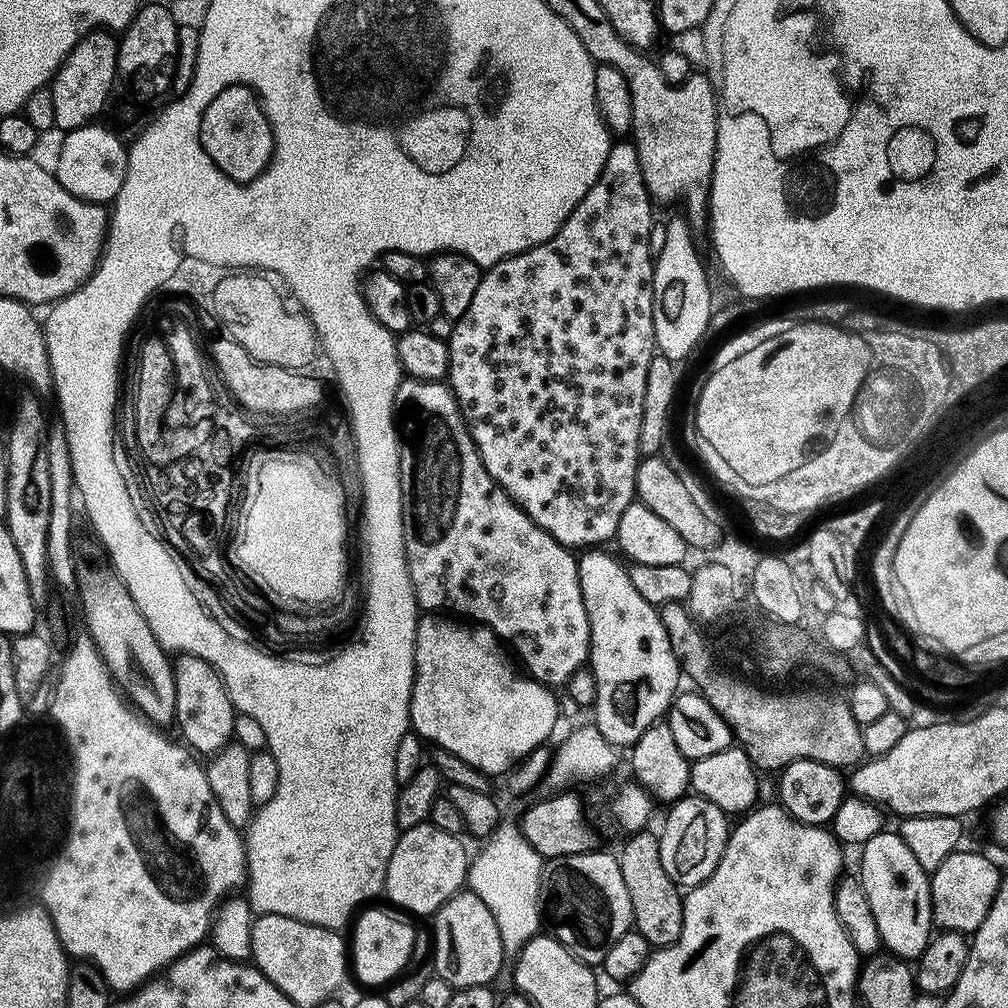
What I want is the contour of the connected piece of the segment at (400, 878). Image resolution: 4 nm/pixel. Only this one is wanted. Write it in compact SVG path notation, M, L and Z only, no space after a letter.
M431 822L403 833L390 858L386 896L416 916L435 917L466 885L471 859L459 837L438 830Z

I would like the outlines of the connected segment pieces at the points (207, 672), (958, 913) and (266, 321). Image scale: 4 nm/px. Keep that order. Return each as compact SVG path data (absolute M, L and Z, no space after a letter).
M181 655L175 661L176 673L176 724L184 737L183 743L197 757L211 758L217 756L223 748L233 743L236 732L238 713L232 704L230 694L222 682L222 678L210 666L210 662L202 662L202 658Z
M955 852L938 870L931 873L932 918L940 932L974 934L986 922L994 902L998 898L1002 873L988 856L980 852Z
M185 259L178 273L179 280L182 287L192 291L192 296L196 299L195 303L203 312L212 316L220 331L234 342L238 342L238 346L242 346L242 350L246 350L248 357L257 365L268 370L284 368L287 372L299 373L300 368L308 368L315 362L316 352L318 353L316 327L312 325L312 320L303 310L297 310L291 303L288 305L284 301L285 293L283 291L280 293L268 281L271 279L267 275L253 274L248 270L222 275L221 269L213 265L204 264L200 260Z

